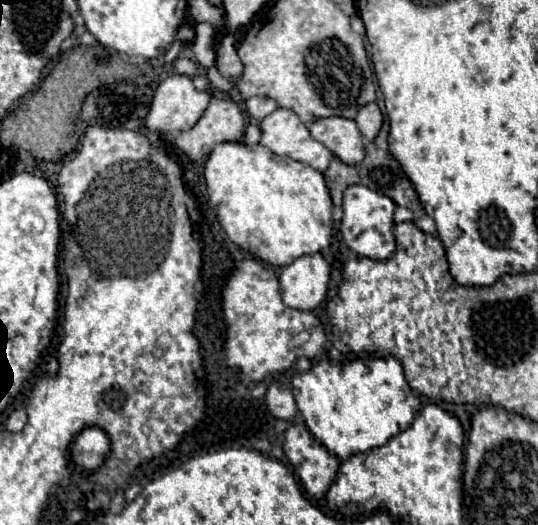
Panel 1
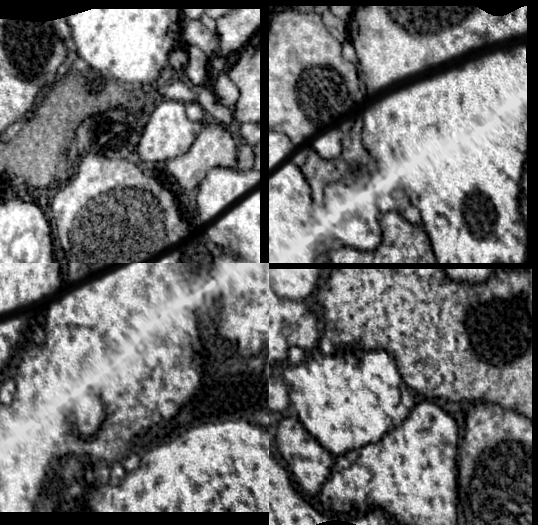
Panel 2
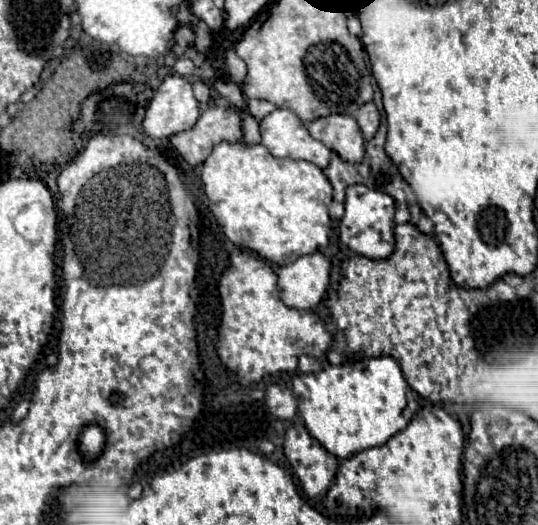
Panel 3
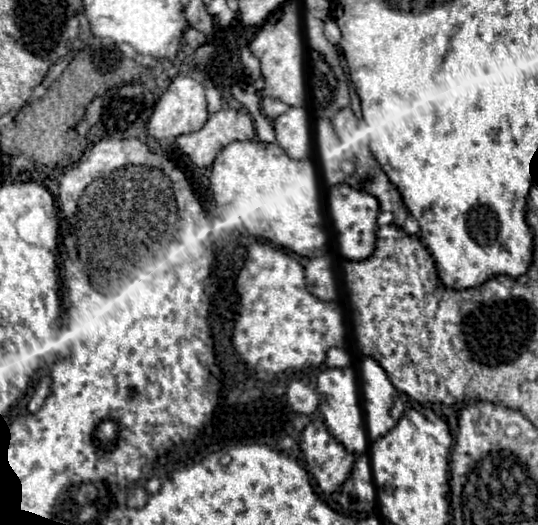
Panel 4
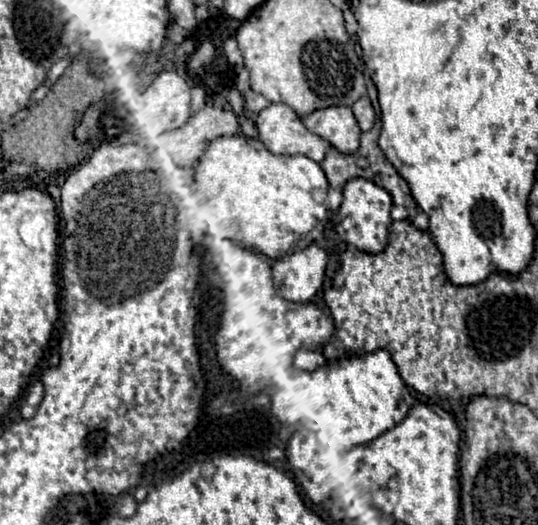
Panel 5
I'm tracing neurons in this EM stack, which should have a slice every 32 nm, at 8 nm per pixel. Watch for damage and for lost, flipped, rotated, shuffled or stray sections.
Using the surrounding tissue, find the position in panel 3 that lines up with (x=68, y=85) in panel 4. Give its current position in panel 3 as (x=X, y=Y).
(x=62, y=84)

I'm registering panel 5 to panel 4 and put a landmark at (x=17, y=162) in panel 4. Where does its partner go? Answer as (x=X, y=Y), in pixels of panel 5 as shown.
(x=19, y=166)

